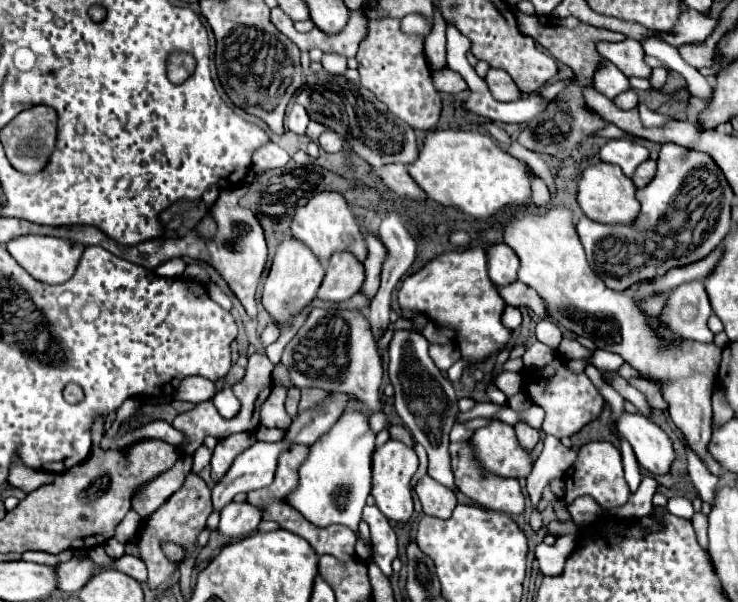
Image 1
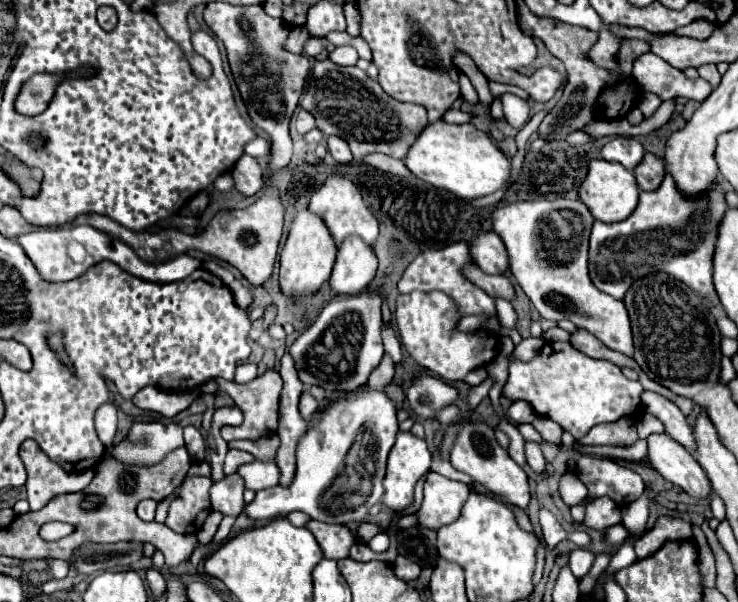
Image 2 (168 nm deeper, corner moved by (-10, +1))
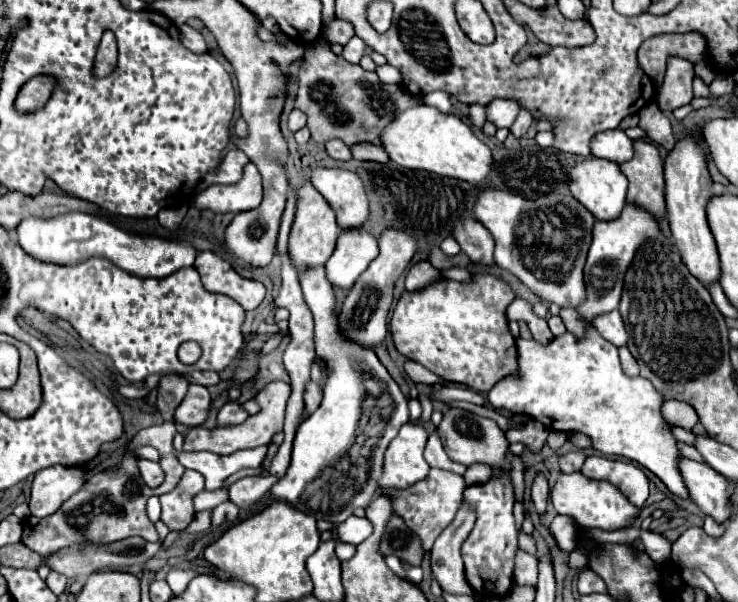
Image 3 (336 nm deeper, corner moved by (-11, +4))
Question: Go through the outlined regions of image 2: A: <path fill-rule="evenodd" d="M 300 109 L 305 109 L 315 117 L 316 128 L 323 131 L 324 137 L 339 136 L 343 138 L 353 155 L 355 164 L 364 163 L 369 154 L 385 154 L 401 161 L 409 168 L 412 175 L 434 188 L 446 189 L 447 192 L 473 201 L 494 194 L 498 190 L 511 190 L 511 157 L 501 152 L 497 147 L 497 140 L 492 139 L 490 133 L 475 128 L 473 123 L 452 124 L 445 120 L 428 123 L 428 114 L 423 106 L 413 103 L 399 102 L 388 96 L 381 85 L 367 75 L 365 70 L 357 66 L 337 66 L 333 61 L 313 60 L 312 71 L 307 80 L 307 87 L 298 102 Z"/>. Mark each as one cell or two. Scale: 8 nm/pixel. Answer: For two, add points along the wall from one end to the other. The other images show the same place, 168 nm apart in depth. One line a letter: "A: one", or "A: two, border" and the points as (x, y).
A: two, border (427, 122), (408, 148), (404, 161)

